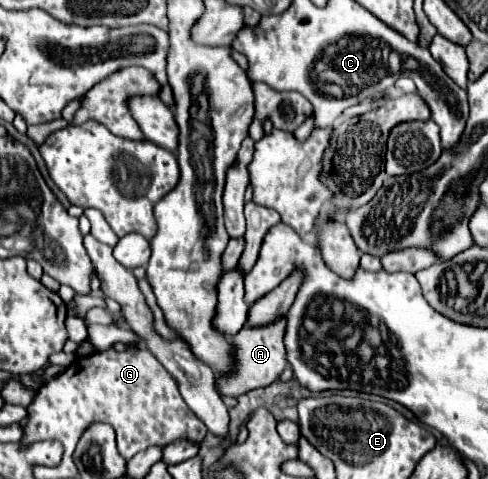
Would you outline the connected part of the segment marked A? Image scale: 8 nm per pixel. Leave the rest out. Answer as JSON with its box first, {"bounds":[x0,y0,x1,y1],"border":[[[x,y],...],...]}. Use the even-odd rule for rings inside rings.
{"bounds":[217,319,287,397],"border":[[[279,319],[277,323],[271,323],[269,327],[243,327],[237,335],[233,335],[233,339],[231,339],[233,369],[229,373],[217,375],[217,391],[221,395],[239,397],[251,389],[267,387],[267,385],[279,381],[281,371],[287,367],[283,335],[285,335],[285,319]]]}

